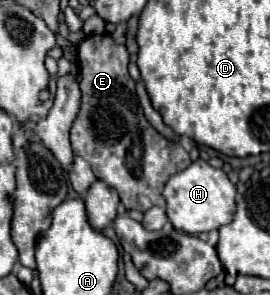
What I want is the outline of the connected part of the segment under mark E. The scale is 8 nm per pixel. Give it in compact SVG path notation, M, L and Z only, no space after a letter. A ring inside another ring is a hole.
M109 34L87 36L79 44L79 60L81 110L71 124L75 156L89 162L95 180L113 188L127 210L147 212L153 206L165 208L163 182L191 164L189 154L179 144L171 146L145 118L135 94L135 82L127 72L129 52L125 46L113 44Z

